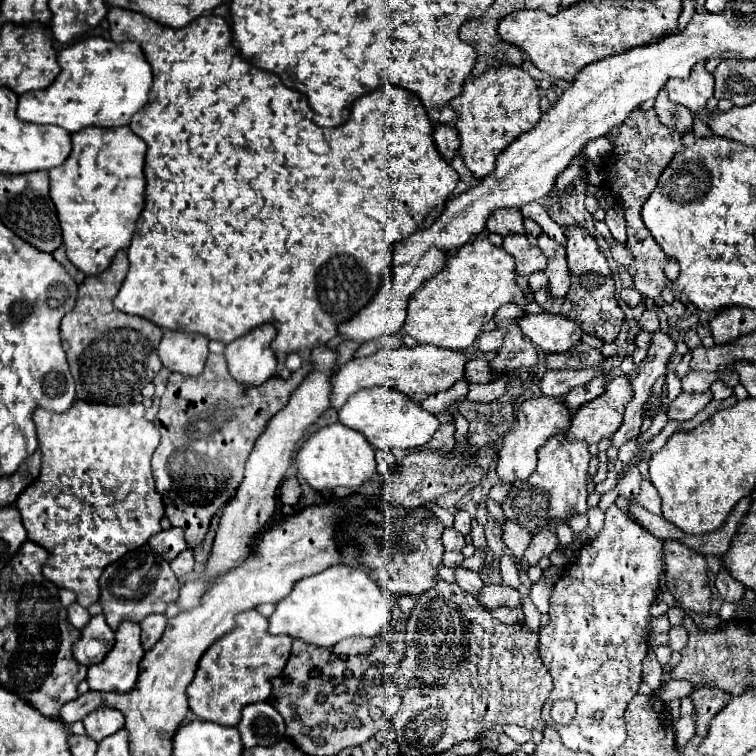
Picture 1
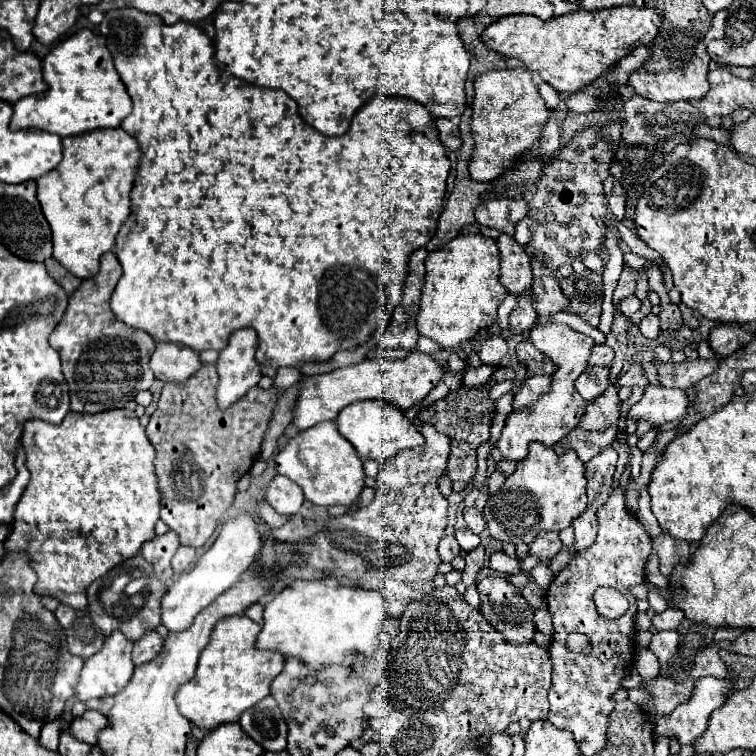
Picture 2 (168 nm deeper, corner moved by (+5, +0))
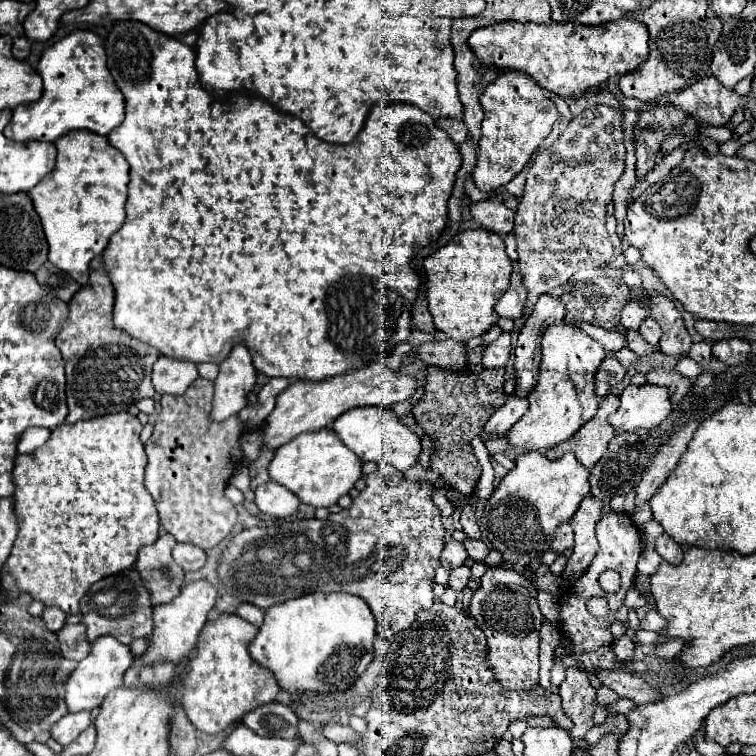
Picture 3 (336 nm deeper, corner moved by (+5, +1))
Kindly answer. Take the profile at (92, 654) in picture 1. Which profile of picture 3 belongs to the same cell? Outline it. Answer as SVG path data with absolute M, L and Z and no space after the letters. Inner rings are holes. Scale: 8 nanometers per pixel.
M81 623L63 625L63 629L57 631L57 639L59 639L61 655L65 659L81 661L91 649L91 643L87 643L87 639L83 637L83 625Z

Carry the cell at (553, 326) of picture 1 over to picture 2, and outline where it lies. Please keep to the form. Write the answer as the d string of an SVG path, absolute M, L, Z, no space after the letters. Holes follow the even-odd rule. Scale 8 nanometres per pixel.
M537 322L529 330L529 340L539 352L543 352L547 358L551 358L557 364L557 370L553 374L553 386L551 386L549 394L543 394L535 404L531 404L523 410L513 410L507 416L505 428L503 428L501 438L497 440L495 446L503 454L503 460L509 460L509 462L525 460L529 454L529 444L533 440L553 446L555 442L565 438L579 424L579 420L585 412L585 400L575 392L573 382L587 368L593 340L589 336L573 330L571 326L551 324L551 322Z

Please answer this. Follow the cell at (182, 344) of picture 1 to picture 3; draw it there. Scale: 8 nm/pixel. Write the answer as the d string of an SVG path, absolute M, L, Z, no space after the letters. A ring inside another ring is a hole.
M159 357L153 367L153 387L161 395L183 395L199 377L193 363Z

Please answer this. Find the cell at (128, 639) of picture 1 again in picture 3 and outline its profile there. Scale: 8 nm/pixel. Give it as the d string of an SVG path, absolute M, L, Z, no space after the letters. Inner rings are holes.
M111 635L95 639L91 643L89 655L83 661L77 663L75 671L69 675L69 679L65 683L67 709L73 713L73 711L83 711L83 709L91 711L91 709L99 707L111 689L123 685L123 675L125 675L125 671L129 669L131 663L133 663L133 655L131 655L127 645L119 643Z

